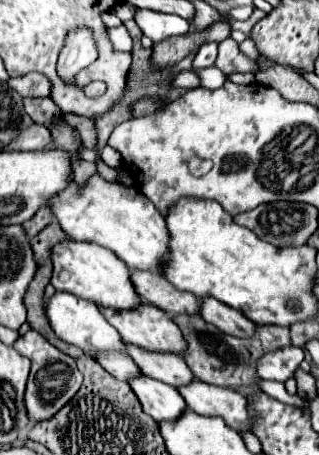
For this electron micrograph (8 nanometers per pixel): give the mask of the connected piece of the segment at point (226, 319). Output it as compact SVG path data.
M203 298L201 318L235 338L253 338L257 334L255 322L249 322L241 312L217 302L215 298Z

